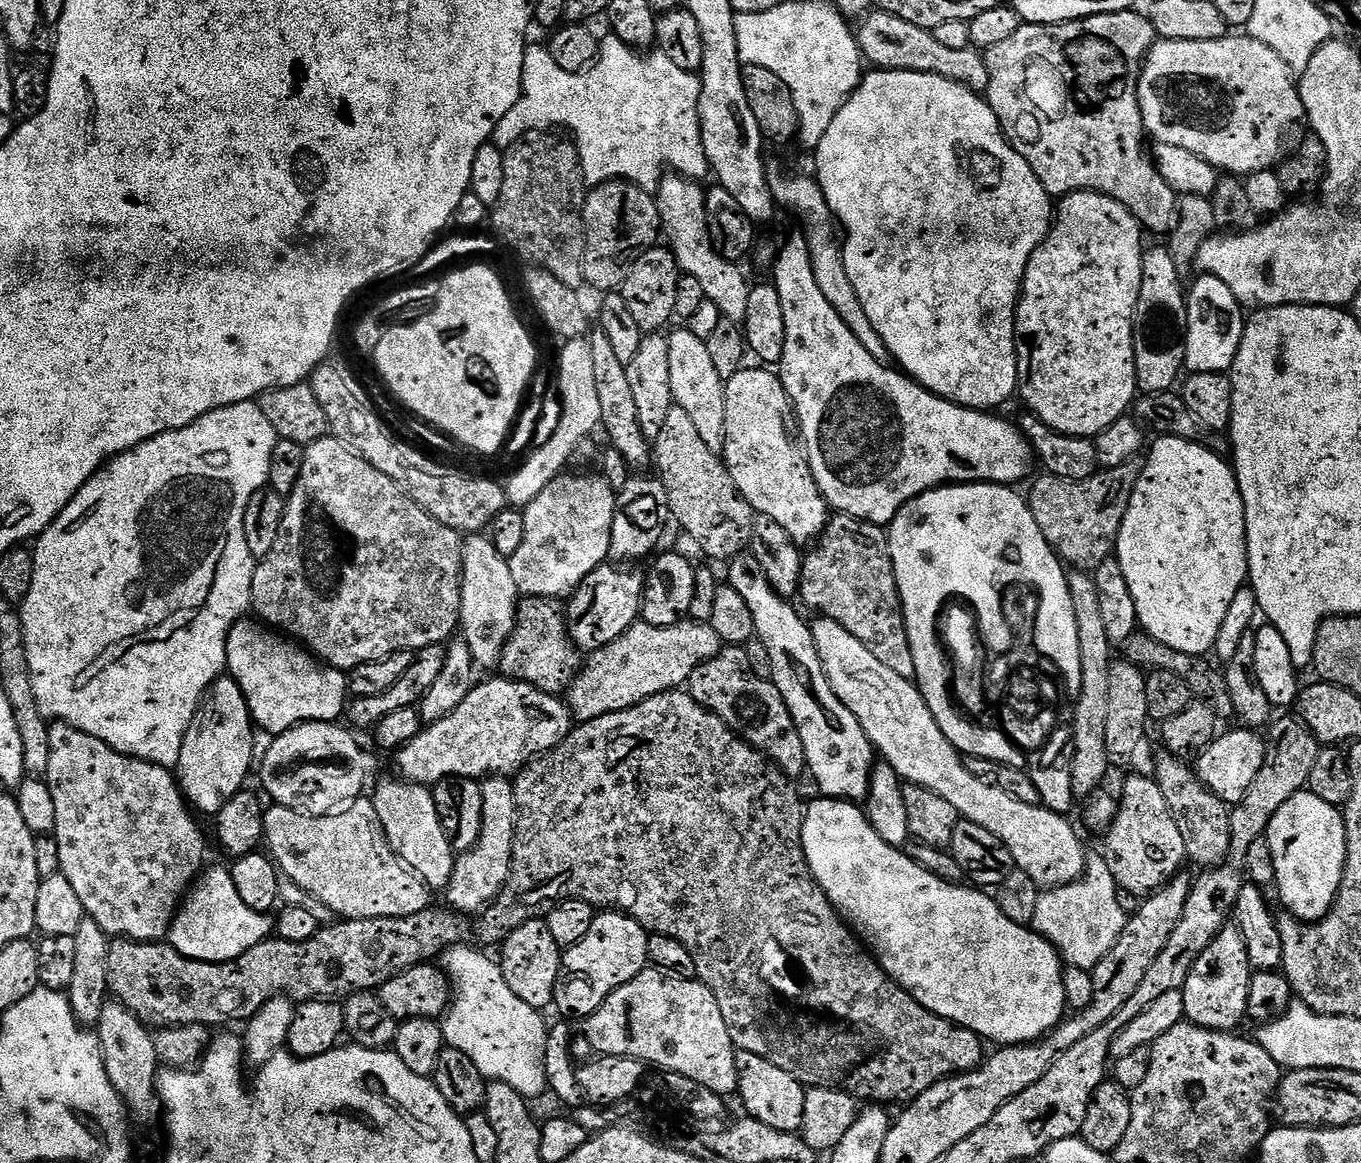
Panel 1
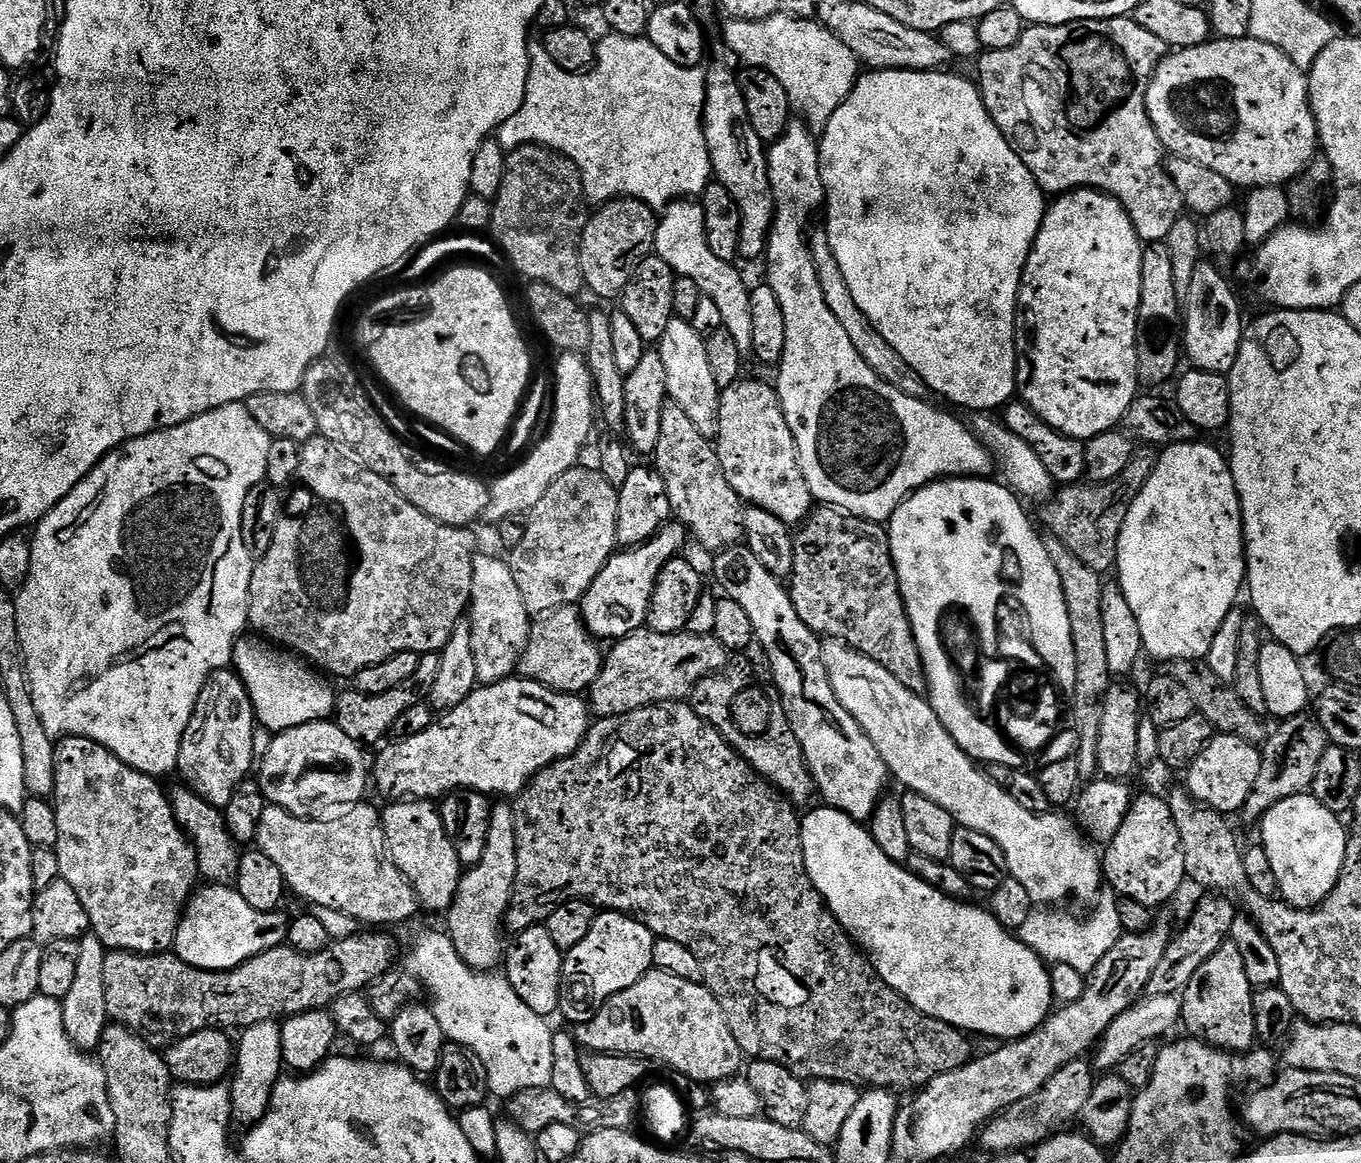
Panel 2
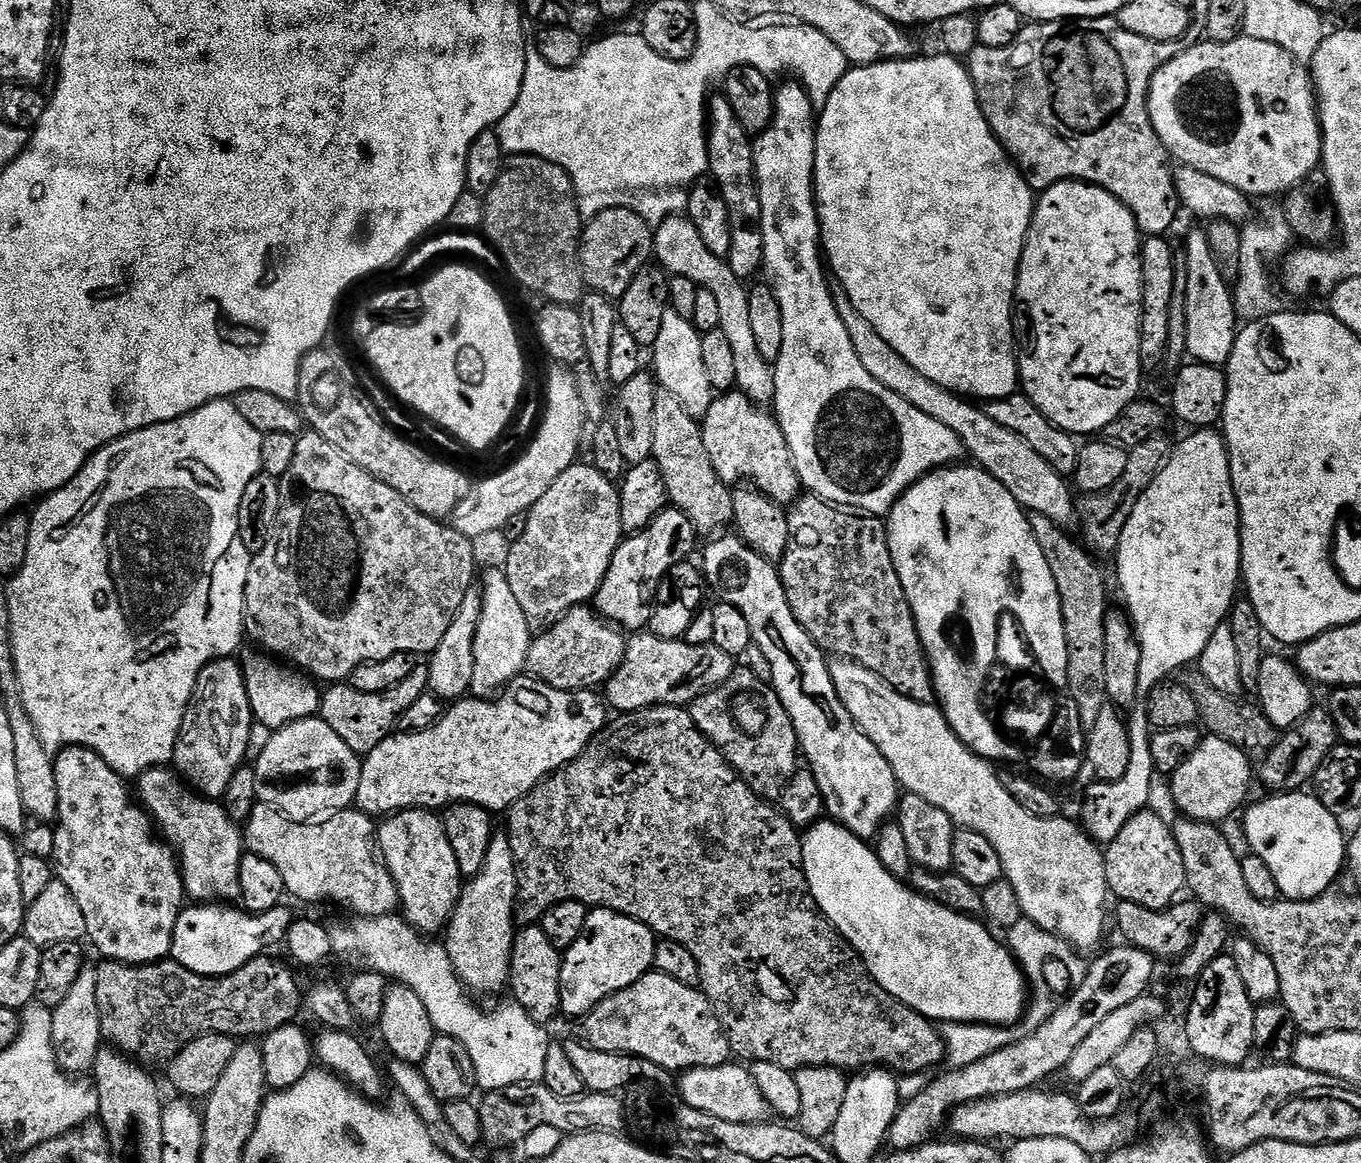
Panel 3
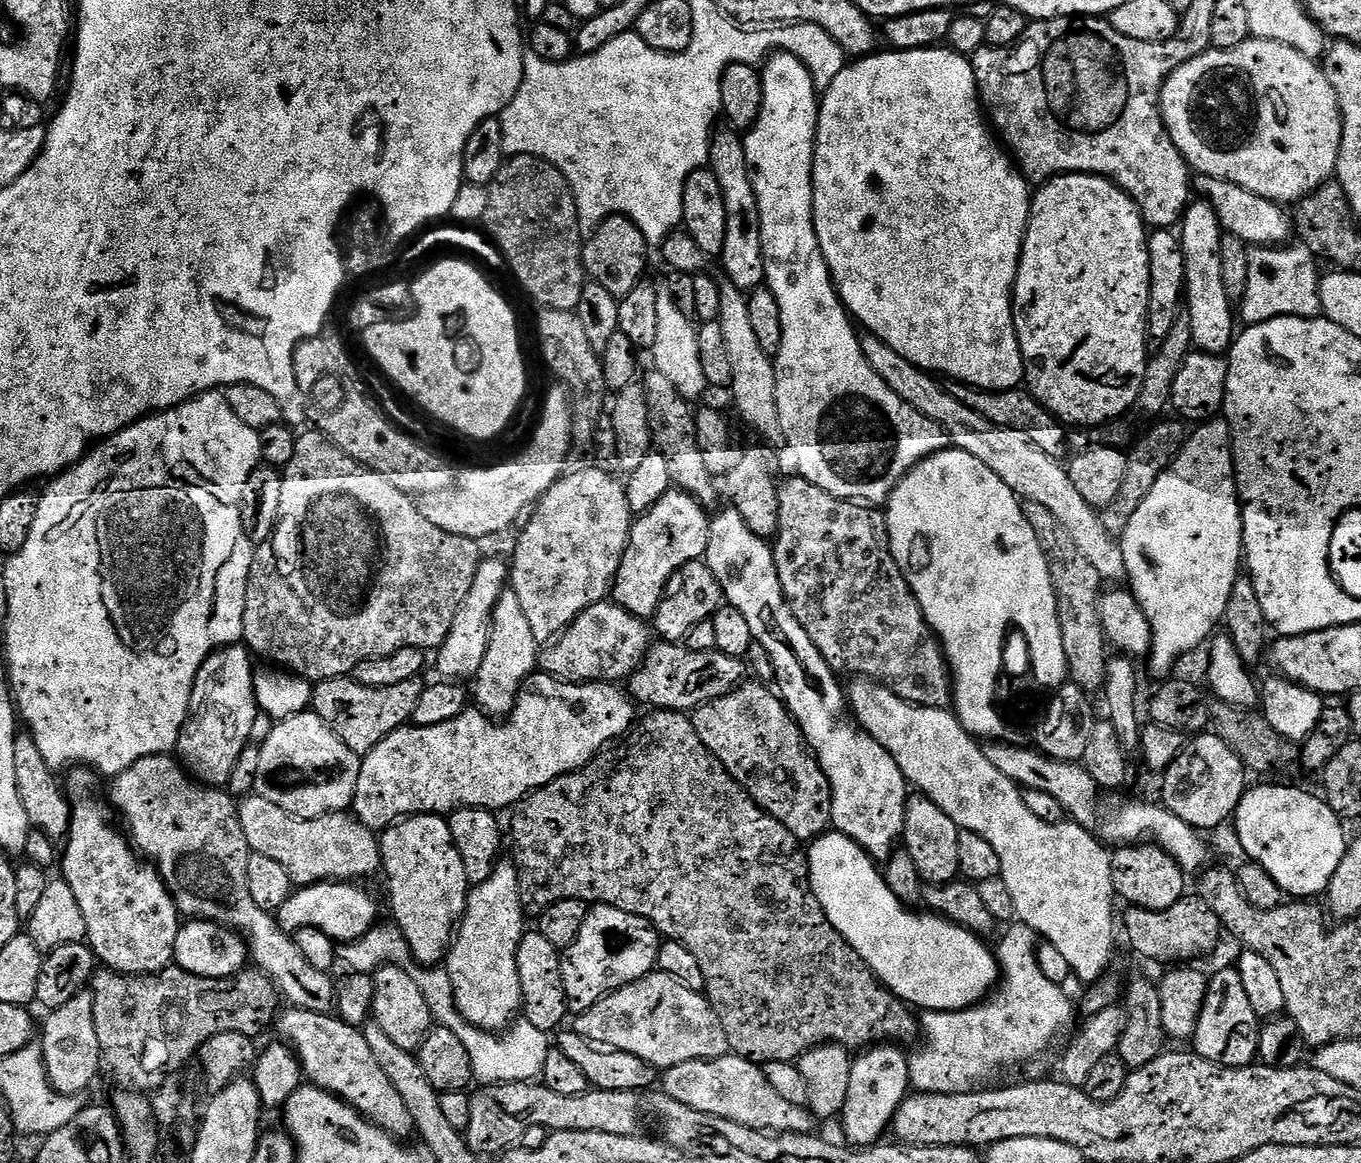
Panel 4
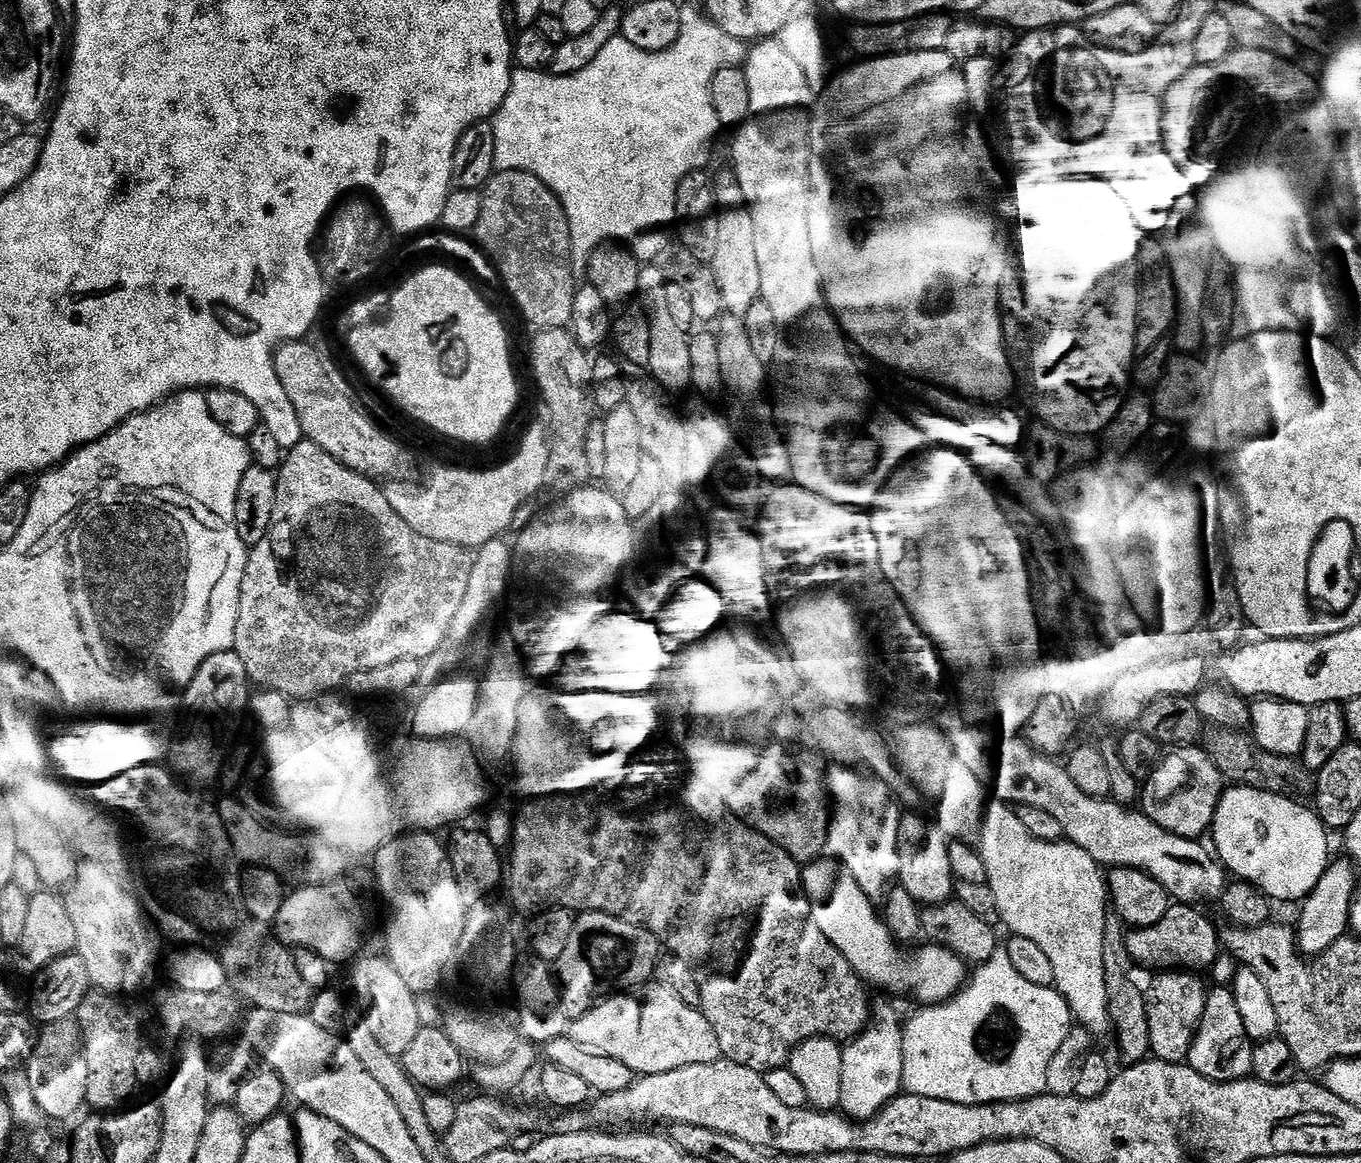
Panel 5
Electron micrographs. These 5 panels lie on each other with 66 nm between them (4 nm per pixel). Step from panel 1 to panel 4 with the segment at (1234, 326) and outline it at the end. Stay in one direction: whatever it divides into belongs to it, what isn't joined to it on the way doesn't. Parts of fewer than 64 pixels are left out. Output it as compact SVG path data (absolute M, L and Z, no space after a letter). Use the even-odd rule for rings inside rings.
M1205 200L1193 201L1182 217L1180 237L1184 254L1186 307L1191 314L1193 345L1199 350L1221 355L1233 342L1236 316L1222 286L1221 238L1224 235L1216 212Z

